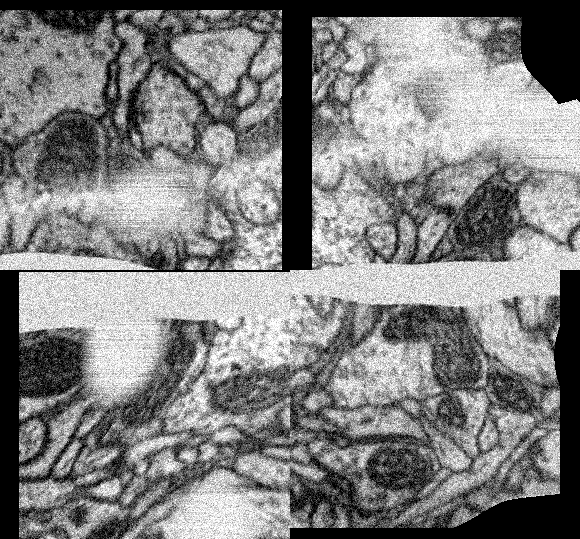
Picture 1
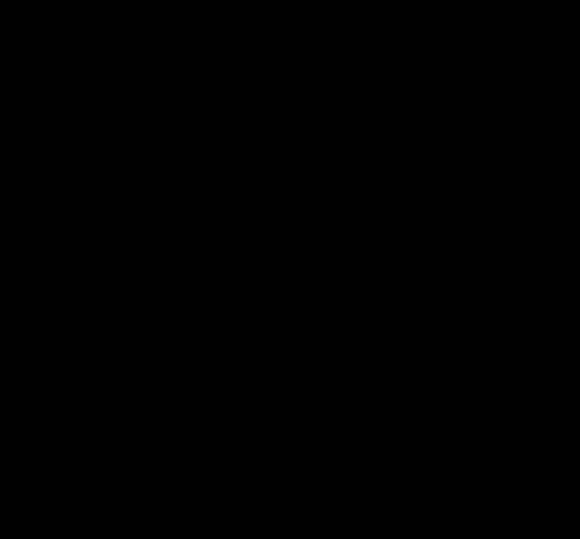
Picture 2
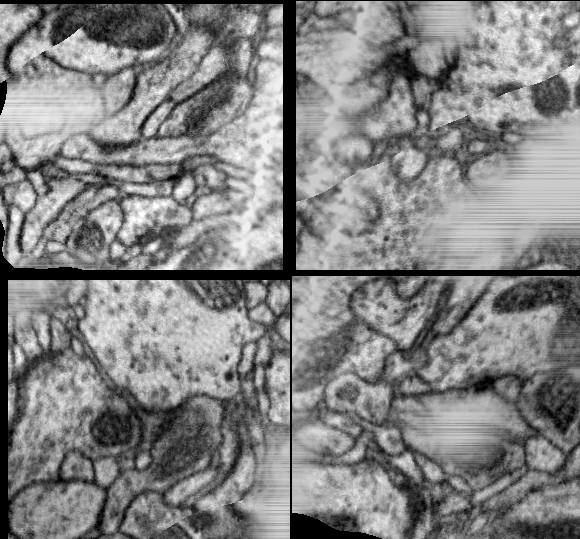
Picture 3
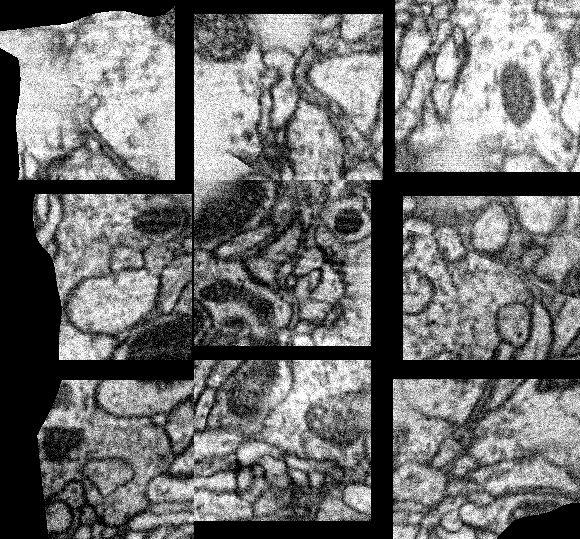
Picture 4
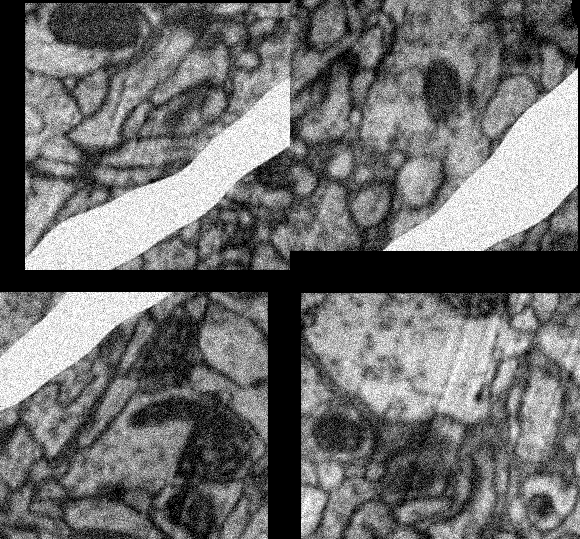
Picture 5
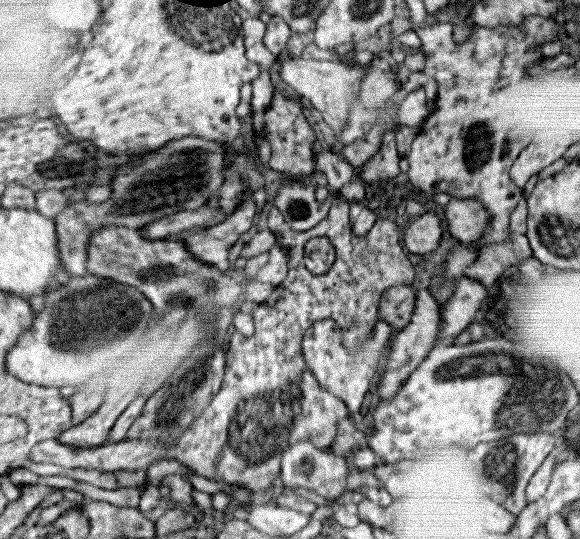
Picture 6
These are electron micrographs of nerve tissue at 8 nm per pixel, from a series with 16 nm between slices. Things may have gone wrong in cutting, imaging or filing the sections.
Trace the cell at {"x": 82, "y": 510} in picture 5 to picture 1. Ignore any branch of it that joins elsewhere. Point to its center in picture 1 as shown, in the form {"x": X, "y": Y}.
{"x": 369, "y": 423}

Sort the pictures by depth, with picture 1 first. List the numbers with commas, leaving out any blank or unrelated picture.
1, 4, 6, 3, 5

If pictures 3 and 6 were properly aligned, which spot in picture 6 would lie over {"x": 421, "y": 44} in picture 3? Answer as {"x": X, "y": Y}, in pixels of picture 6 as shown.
{"x": 406, "y": 97}

